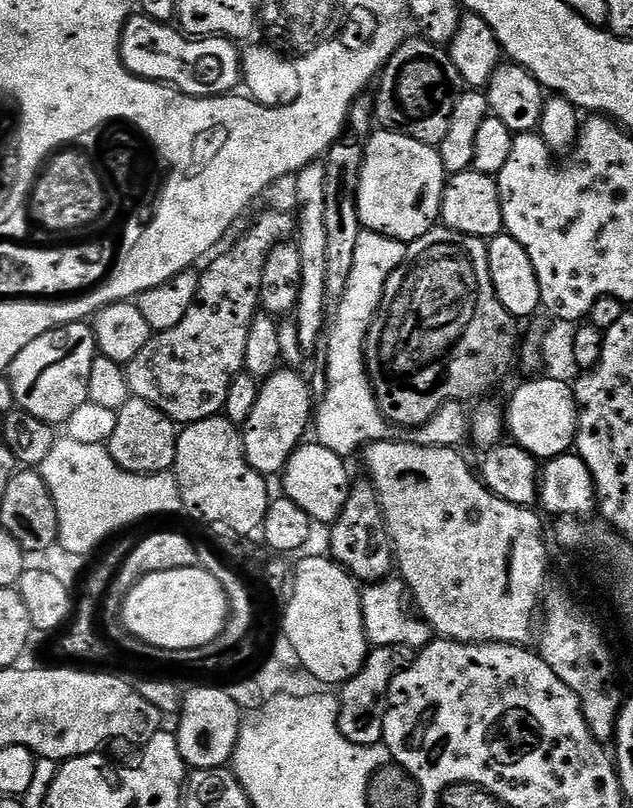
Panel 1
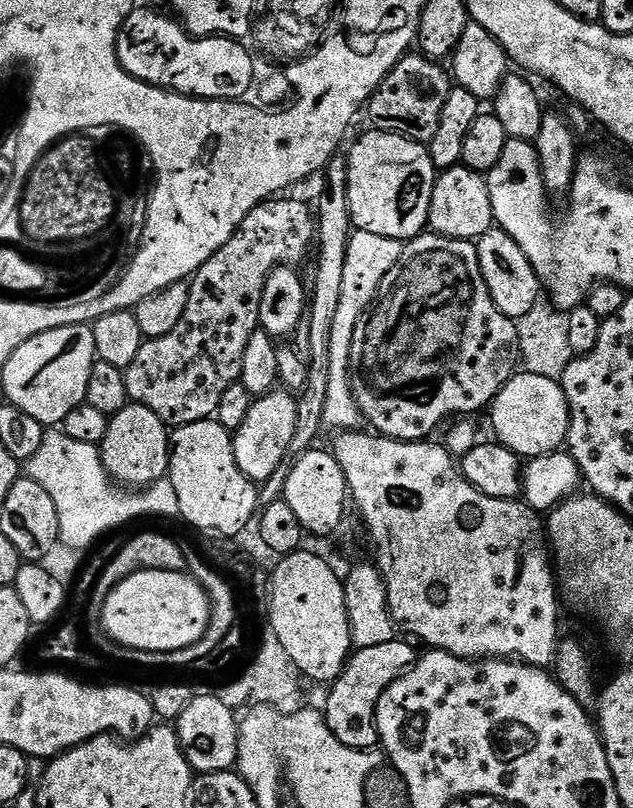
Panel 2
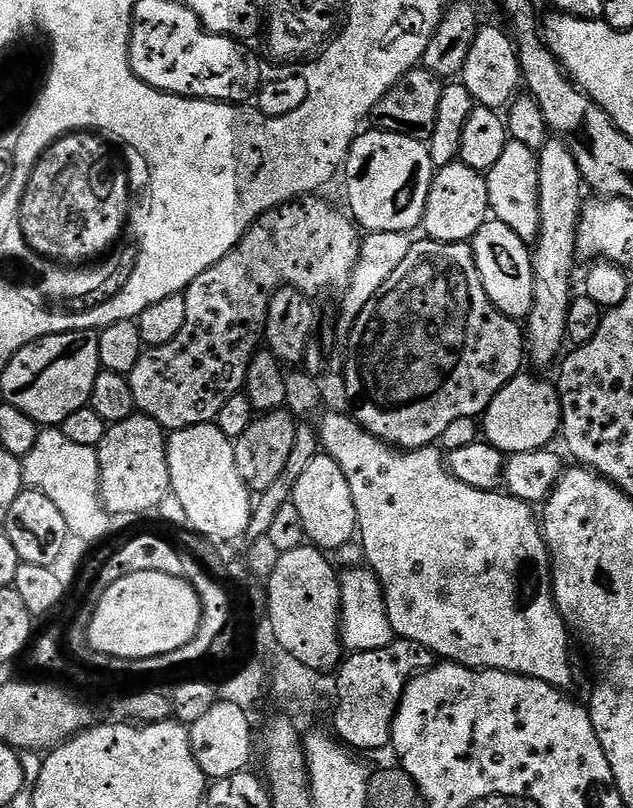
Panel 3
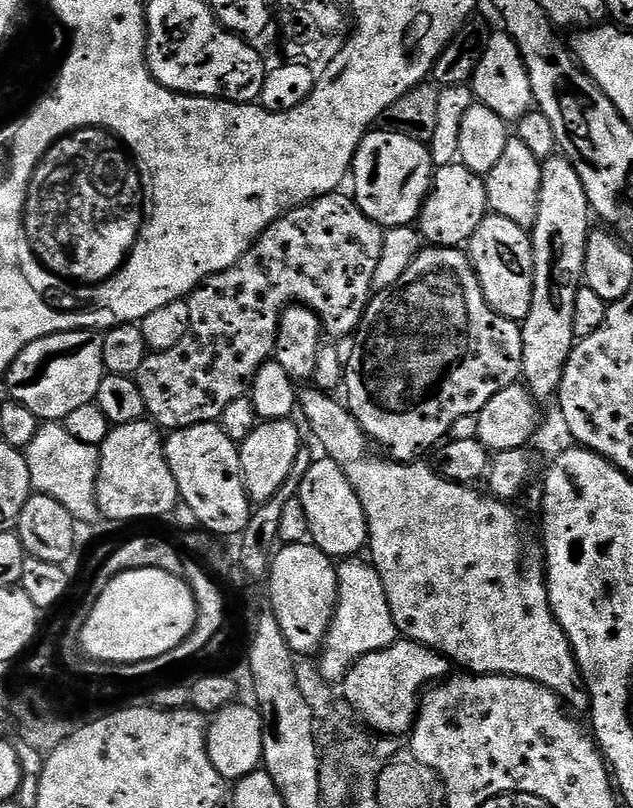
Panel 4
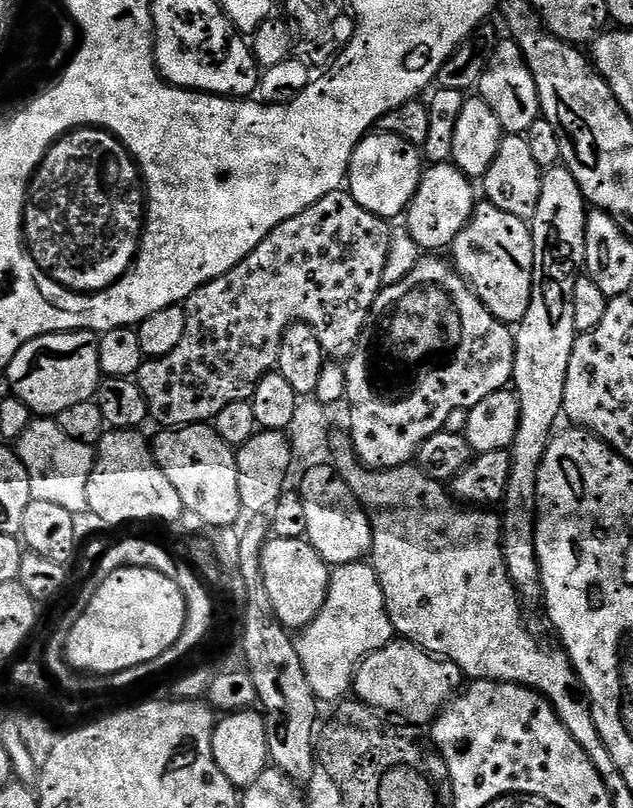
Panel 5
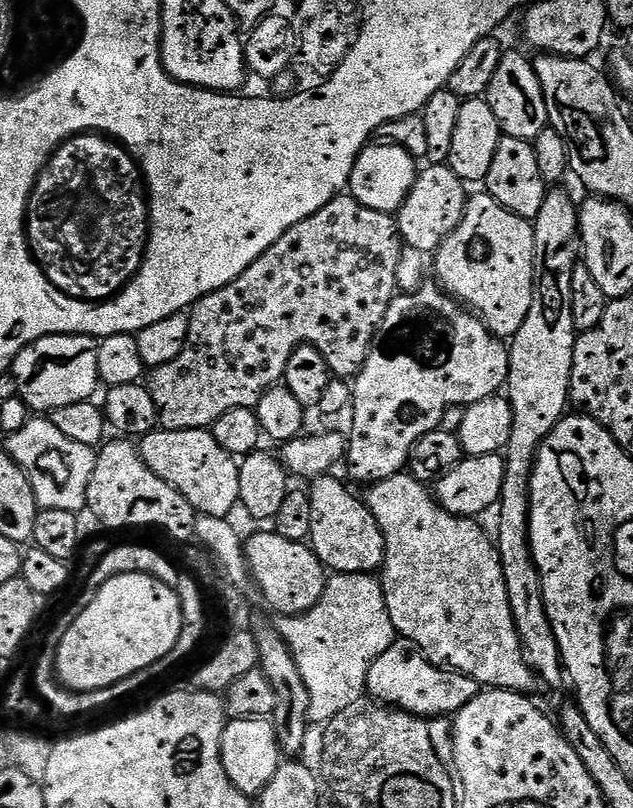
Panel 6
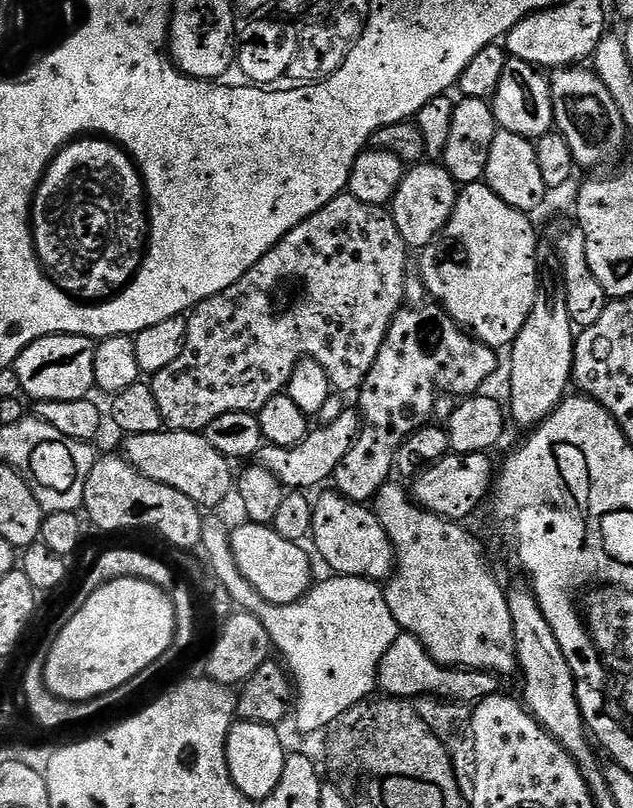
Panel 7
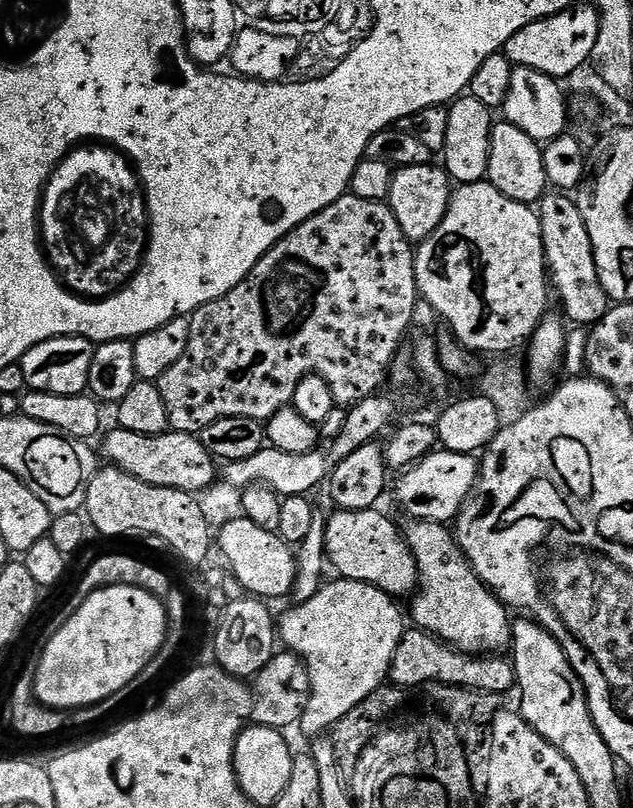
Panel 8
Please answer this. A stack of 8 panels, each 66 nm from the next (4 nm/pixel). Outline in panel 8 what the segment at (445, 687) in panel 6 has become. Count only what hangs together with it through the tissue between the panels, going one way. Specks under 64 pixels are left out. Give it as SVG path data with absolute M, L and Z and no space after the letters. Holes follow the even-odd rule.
M412 626L405 631L398 650L394 650L390 680L393 685L403 690L411 690L410 688L416 687L419 689L423 685L437 683L458 686L459 688L472 688L475 692L508 694L508 691L513 691L516 688L516 671L512 668L511 659L505 658L503 655L457 652L455 648L437 640L429 632L423 632L422 629Z

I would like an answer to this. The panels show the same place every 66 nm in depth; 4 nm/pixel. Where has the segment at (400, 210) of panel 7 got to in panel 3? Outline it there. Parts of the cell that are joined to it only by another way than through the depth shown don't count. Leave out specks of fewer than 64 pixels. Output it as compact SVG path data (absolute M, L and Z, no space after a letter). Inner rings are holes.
M459 162L435 169L430 194L426 194L426 210L422 232L427 239L451 244L471 241L490 218L490 194L485 173Z

